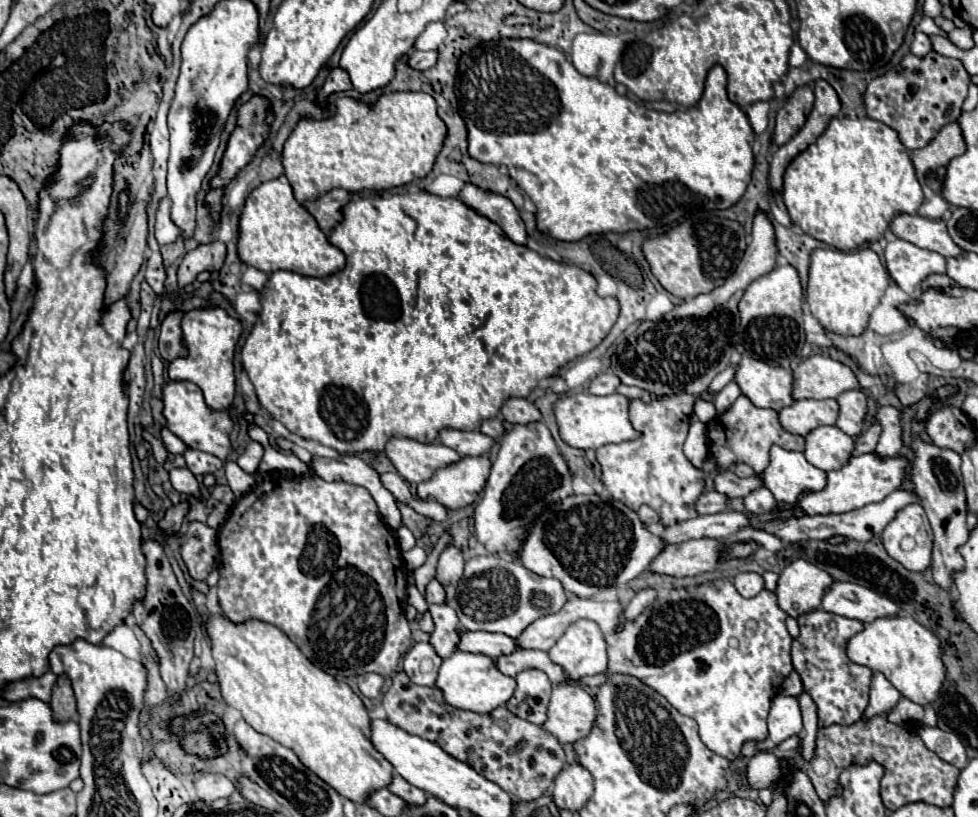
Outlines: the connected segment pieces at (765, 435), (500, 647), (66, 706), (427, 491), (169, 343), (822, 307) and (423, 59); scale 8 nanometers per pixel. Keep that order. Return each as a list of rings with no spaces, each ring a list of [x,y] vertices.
[[[739,395],[735,403],[721,415],[715,417],[707,425],[707,445],[709,455],[715,459],[715,465],[719,471],[729,469],[731,465],[745,463],[753,467],[753,471],[765,471],[765,463],[769,463],[769,447],[779,445],[789,451],[803,451],[805,439],[801,435],[793,435],[785,431],[779,423],[779,415],[773,409],[759,409],[755,407],[745,395]]]
[[[461,631],[459,649],[469,653],[485,653],[489,657],[499,657],[499,655],[509,655],[513,651],[519,651],[513,637],[501,633],[487,633],[487,631],[475,631],[475,633]]]
[[[59,677],[55,687],[53,687],[53,697],[49,703],[53,717],[57,721],[69,721],[77,717],[77,709],[75,709],[75,695],[71,689],[71,683],[67,677]]]
[[[463,457],[461,461],[435,471],[435,475],[417,485],[419,499],[433,499],[447,509],[463,509],[479,499],[489,477],[487,457]]]
[[[181,311],[169,313],[163,321],[161,321],[161,331],[159,331],[159,355],[163,361],[171,363],[173,359],[185,357],[187,349],[183,343],[183,331],[181,331]]]
[[[869,247],[847,253],[837,249],[813,251],[807,285],[807,303],[813,317],[825,331],[839,335],[861,335],[867,329],[871,311],[879,305],[887,289],[889,279],[885,279],[885,275],[885,265]]]
[[[415,51],[409,55],[409,65],[417,71],[425,71],[437,63],[437,51]]]

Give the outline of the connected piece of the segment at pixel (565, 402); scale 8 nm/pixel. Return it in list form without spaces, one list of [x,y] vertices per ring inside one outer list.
[[[577,393],[561,397],[555,403],[555,417],[559,425],[559,433],[563,441],[577,449],[599,449],[609,443],[623,443],[639,437],[641,433],[633,429],[629,421],[629,399],[613,393],[613,395],[589,395],[589,393]]]

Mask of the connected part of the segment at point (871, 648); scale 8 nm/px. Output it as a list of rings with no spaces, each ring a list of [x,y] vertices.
[[[901,615],[867,623],[861,633],[849,639],[847,655],[853,663],[865,665],[871,671],[881,671],[903,697],[917,705],[929,705],[941,693],[945,681],[941,641],[911,617]]]

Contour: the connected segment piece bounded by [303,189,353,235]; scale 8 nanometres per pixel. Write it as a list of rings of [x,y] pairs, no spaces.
[[[333,189],[315,201],[305,201],[303,205],[317,219],[321,231],[325,231],[329,235],[337,227],[337,223],[343,221],[341,209],[351,201],[351,197],[353,195],[345,189]]]

